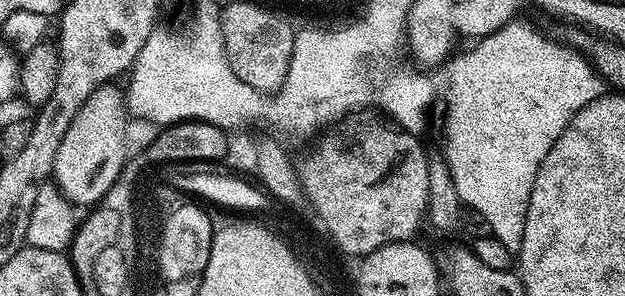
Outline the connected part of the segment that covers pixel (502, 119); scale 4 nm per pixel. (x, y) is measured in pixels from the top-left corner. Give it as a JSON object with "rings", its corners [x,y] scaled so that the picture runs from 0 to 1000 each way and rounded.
{"rings":[[[829,74],[808,78],[800,98],[794,98],[794,111],[773,118],[754,155],[758,159],[754,172],[746,172],[741,186],[733,189],[728,182],[710,226],[710,240],[720,250],[720,284],[714,294],[714,514],[710,514],[710,534],[720,564],[723,611],[730,625],[730,652],[750,709],[768,720],[768,733],[774,733],[774,747],[781,747],[784,791],[792,807],[798,807],[818,855],[829,851],[838,814],[838,747],[845,720],[845,679],[851,666],[851,625],[858,611],[858,584],[864,571],[870,530],[877,530],[883,490],[896,463],[896,449],[902,449],[902,436],[915,409],[915,395],[922,395],[922,382],[928,382],[928,368],[934,368],[934,355],[954,341],[966,314],[966,270],[946,223],[936,182],[928,186],[896,145],[885,145],[877,122],[866,118],[848,78]]]}

